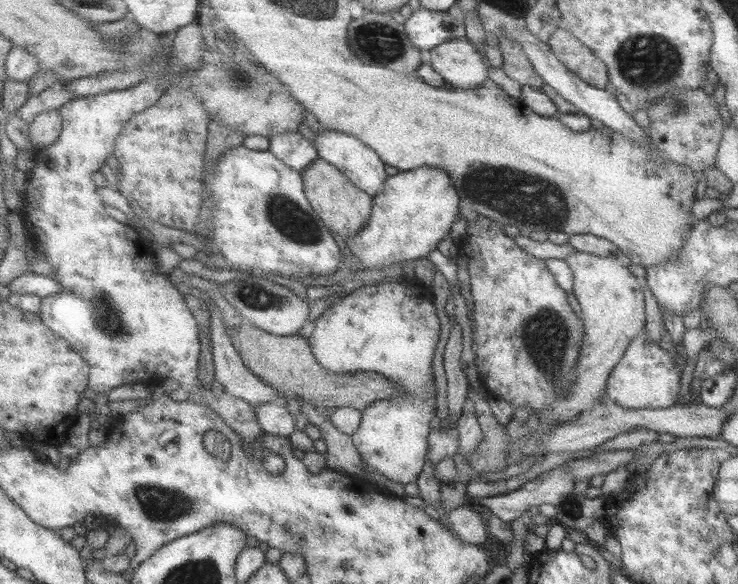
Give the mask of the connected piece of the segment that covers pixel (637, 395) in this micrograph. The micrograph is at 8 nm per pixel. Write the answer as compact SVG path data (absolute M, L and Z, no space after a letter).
M642 330L609 374L606 396L624 409L664 409L677 405L680 376L686 365L681 359L676 365L674 358Z

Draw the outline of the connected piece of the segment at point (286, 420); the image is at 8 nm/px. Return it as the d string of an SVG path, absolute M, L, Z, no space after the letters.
M268 402L262 406L256 406L256 413L265 432L291 437L299 429L298 415L292 414L285 404Z

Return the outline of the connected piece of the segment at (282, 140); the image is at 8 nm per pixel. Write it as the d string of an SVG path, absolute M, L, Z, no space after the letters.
M299 131L276 133L271 138L271 151L302 172L321 158L318 147Z

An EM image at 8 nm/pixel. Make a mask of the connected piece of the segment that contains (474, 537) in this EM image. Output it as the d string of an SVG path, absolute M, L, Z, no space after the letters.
M465 505L453 509L448 516L452 528L464 542L483 545L488 538L488 526L484 515Z

